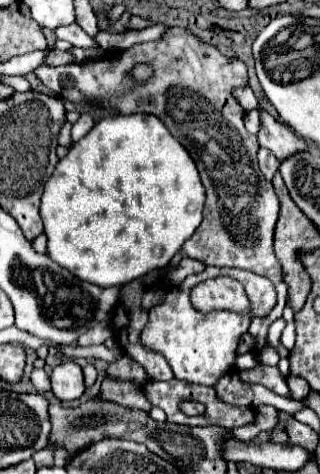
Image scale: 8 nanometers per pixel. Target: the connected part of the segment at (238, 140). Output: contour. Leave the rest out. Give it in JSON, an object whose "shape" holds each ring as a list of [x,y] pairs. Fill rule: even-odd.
{"shape":[[[172,27],[166,33],[166,37],[160,41],[134,45],[126,51],[108,53],[108,55],[104,55],[104,59],[88,61],[88,63],[70,63],[64,67],[40,65],[36,69],[36,75],[50,91],[54,91],[60,97],[66,97],[72,101],[84,101],[84,99],[96,101],[98,99],[108,107],[116,107],[118,113],[156,115],[172,131],[172,135],[188,149],[190,157],[194,159],[194,163],[200,171],[200,179],[206,187],[206,207],[204,207],[204,221],[202,221],[200,229],[196,229],[196,233],[184,243],[182,249],[186,256],[198,259],[204,265],[248,269],[248,271],[268,277],[274,283],[276,293],[278,293],[276,307],[272,309],[270,315],[266,315],[262,319],[254,319],[254,323],[248,329],[248,333],[256,339],[256,351],[260,351],[264,345],[268,345],[268,339],[266,339],[268,327],[276,319],[282,317],[282,309],[288,299],[288,285],[284,283],[282,267],[280,267],[280,263],[274,255],[274,247],[272,247],[274,245],[274,225],[278,219],[278,197],[274,193],[272,183],[266,183],[266,179],[258,167],[258,159],[256,159],[258,139],[256,139],[256,135],[250,135],[246,131],[244,121],[242,121],[244,109],[232,97],[234,85],[248,85],[246,65],[240,59],[230,59],[230,57],[222,55],[214,45],[204,43],[192,31],[188,31],[184,27]],[[138,63],[148,63],[154,71],[154,75],[144,83],[138,83],[130,75],[130,71]]]}

